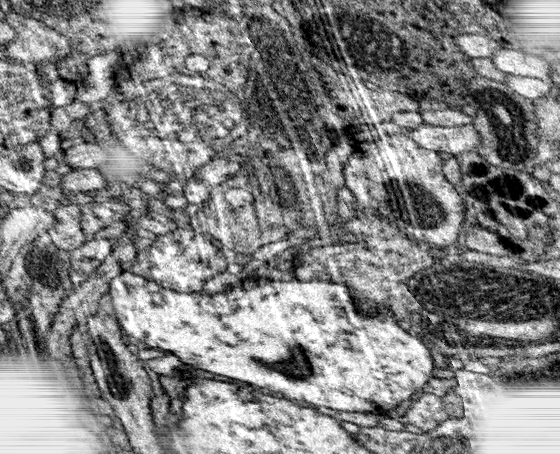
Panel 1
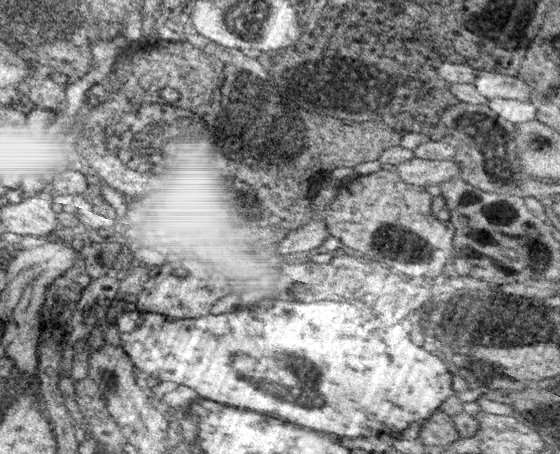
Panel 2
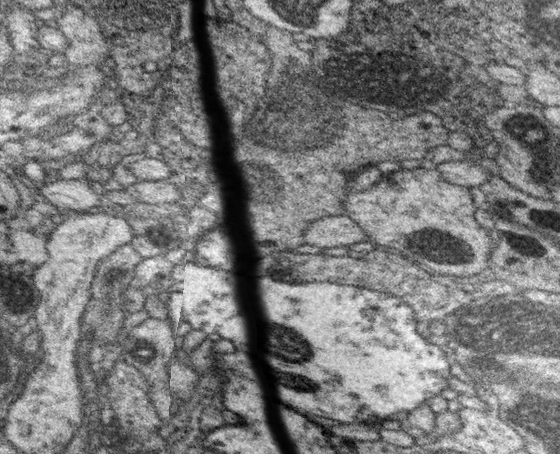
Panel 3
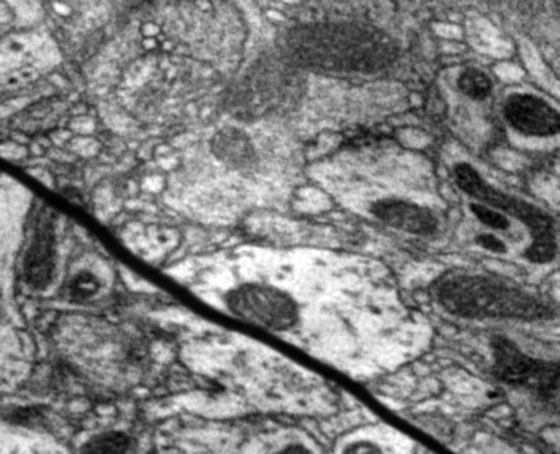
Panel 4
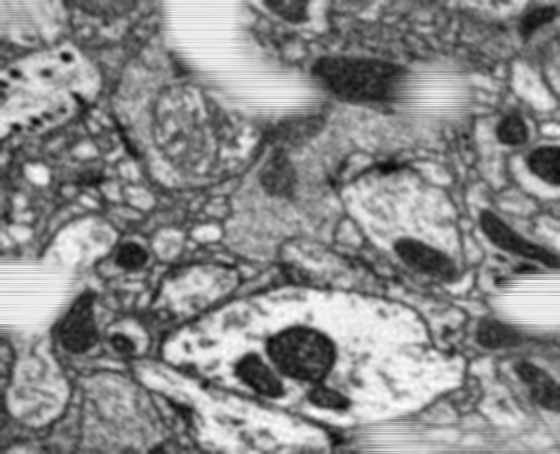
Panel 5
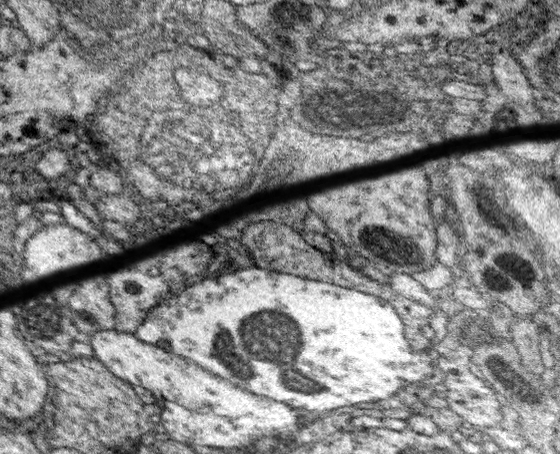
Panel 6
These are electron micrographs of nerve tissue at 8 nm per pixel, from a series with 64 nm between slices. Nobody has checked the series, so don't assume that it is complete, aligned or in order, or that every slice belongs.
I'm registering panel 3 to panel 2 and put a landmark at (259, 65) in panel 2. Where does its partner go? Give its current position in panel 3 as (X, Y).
(307, 53)

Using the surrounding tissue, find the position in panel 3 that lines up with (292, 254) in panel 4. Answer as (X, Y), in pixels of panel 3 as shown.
(312, 290)

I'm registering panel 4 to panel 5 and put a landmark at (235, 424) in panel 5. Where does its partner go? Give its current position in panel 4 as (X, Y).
(226, 343)

